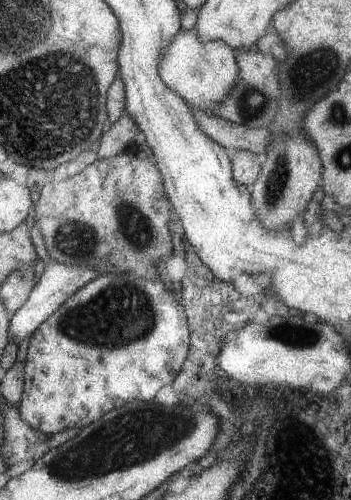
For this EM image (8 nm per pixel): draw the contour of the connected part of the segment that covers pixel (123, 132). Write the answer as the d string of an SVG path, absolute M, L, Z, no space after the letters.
M127 110L119 116L113 124L108 125L101 134L99 143L95 147L97 158L110 158L133 146L140 137L140 131Z

